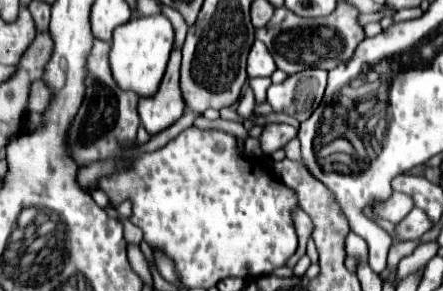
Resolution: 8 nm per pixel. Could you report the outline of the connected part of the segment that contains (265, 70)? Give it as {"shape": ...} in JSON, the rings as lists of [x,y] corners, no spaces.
{"shape":[[[255,41],[249,51],[249,59],[247,59],[249,77],[271,77],[275,69],[277,69],[275,61],[271,59],[267,47],[261,41]]]}

